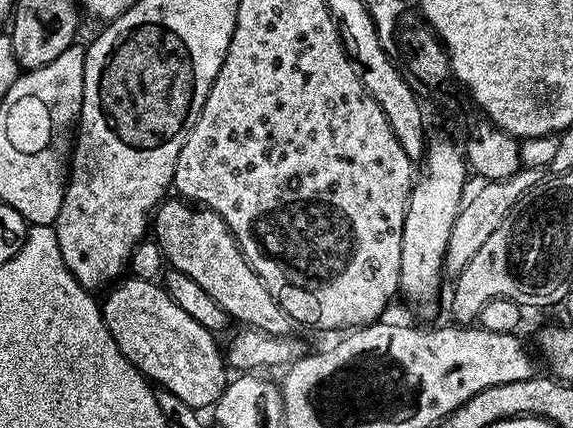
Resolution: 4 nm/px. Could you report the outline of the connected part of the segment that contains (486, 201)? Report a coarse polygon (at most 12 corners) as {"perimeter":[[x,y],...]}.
{"perimeter":[[541,167],[483,182],[463,202],[446,246],[444,271],[458,276]]}

